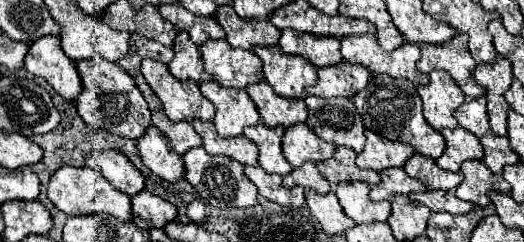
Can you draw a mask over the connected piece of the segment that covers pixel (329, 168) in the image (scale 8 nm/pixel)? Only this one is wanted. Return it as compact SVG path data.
M336 147L336 153L330 159L316 163L316 167L332 185L338 185L342 181L366 181L370 185L376 185L380 181L380 175L376 171L358 169L354 161L356 161L354 149Z

